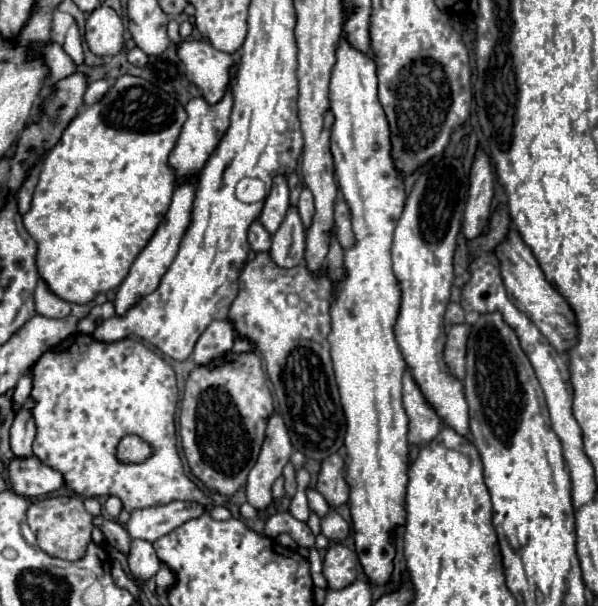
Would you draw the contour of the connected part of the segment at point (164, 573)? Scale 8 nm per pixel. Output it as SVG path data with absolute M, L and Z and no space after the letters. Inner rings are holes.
M162 564L162 566L160 566L160 570L156 572L154 580L156 580L156 586L160 586L160 588L168 590L168 588L174 584L174 574L172 574L172 570L168 570L168 568Z

